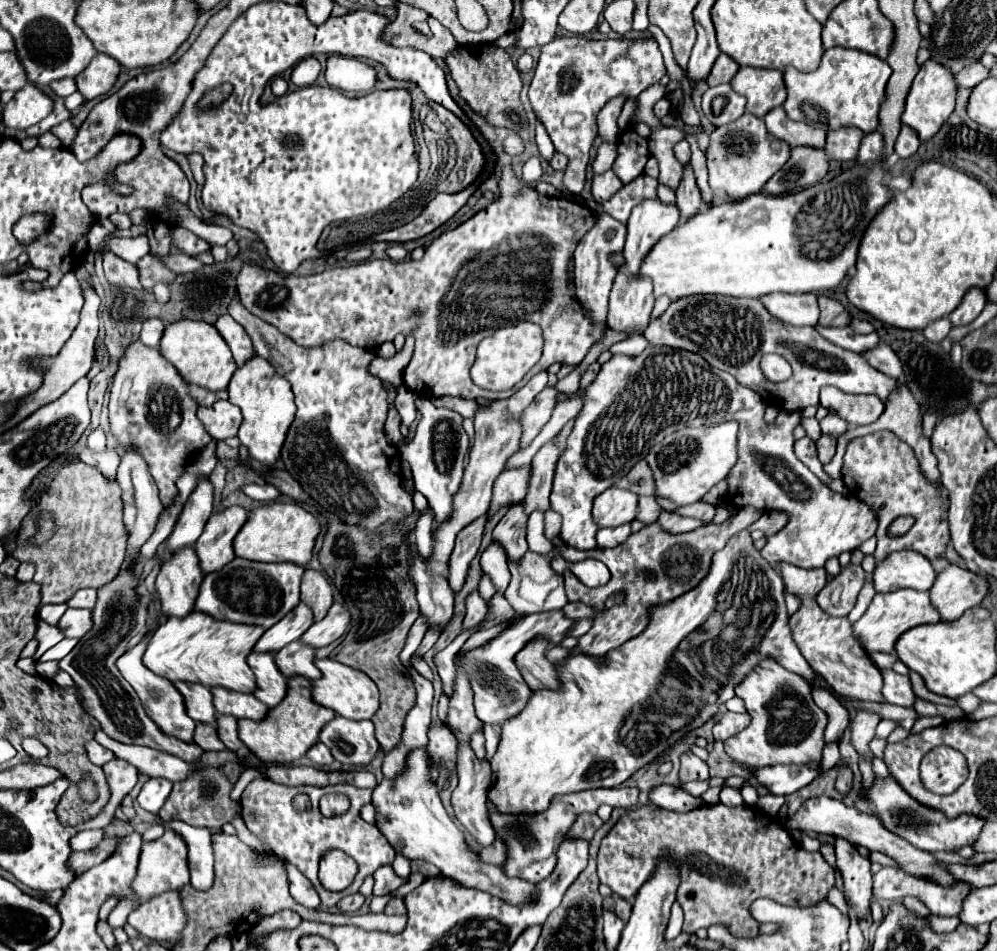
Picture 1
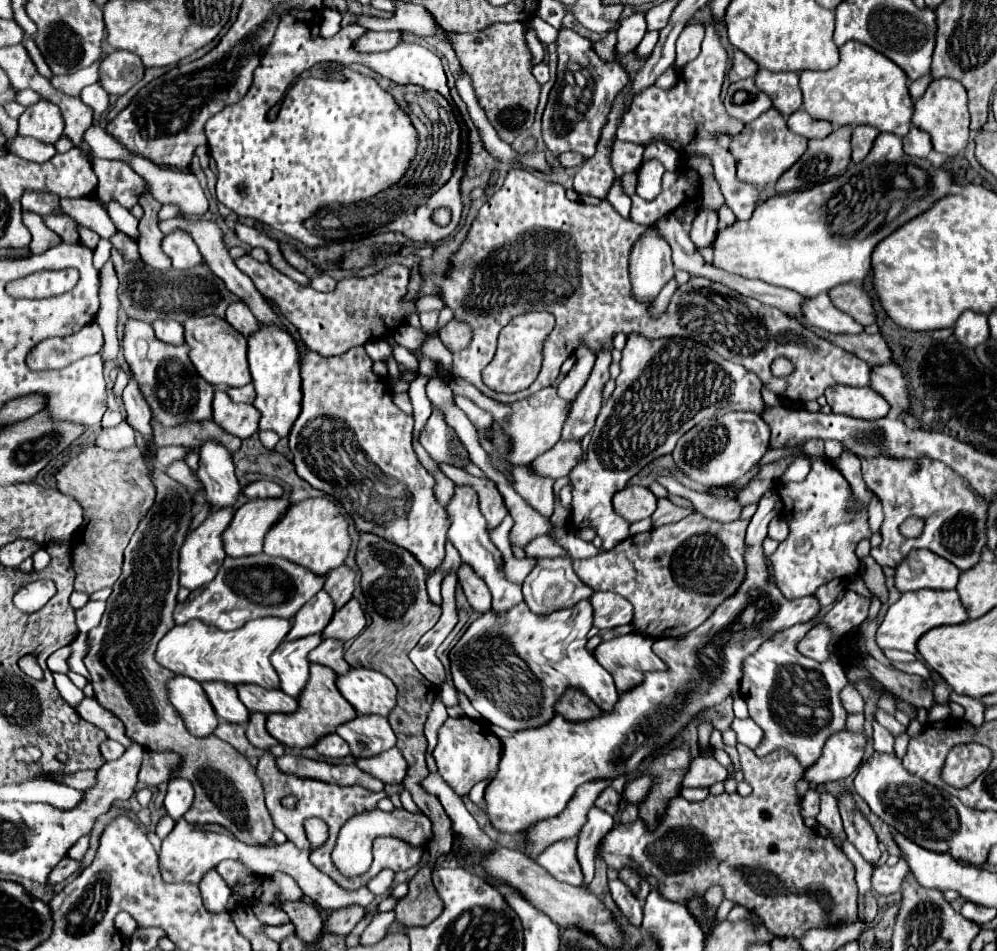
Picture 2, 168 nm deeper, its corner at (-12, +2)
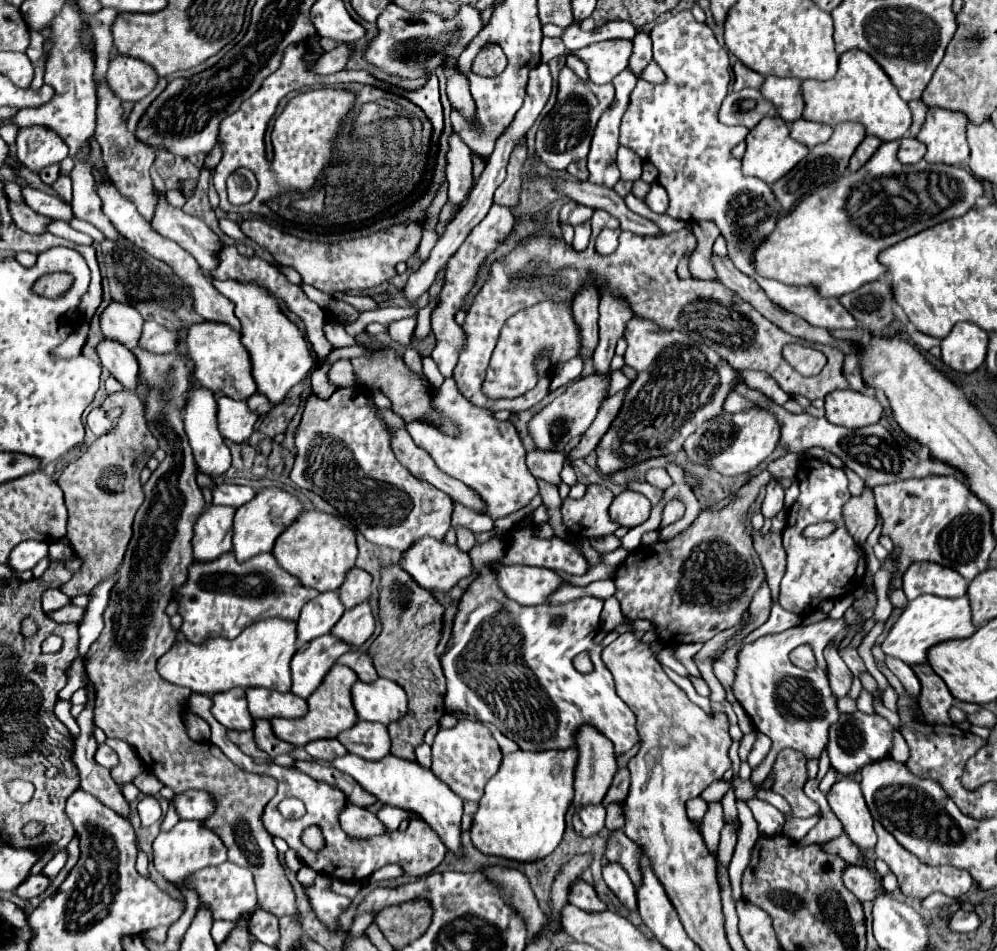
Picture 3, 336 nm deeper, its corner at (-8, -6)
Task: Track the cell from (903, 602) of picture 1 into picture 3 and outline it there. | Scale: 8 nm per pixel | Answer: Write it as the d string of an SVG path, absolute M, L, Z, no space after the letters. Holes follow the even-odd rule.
M919 596L913 602L907 604L891 632L887 634L883 642L883 652L887 656L899 658L907 662L909 666L913 664L925 664L927 662L927 652L931 646L947 642L947 640L963 640L975 634L975 626L971 620L971 606L969 598L939 598L939 596Z

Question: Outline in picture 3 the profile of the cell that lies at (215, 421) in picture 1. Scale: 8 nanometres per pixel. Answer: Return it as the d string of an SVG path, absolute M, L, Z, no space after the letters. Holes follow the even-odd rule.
M217 396L217 420L219 420L219 432L223 438L229 438L233 442L245 442L255 428L257 414L249 410L245 400L233 400L229 396Z

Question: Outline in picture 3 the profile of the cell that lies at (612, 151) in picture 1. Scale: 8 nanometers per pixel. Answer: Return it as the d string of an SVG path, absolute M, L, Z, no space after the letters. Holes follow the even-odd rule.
M619 146L617 166L621 170L621 180L639 180L641 178L643 160L633 150L629 150L625 146Z

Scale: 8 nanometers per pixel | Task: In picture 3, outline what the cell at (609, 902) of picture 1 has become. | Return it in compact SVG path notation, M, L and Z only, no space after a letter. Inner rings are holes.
M613 830L607 838L605 848L607 848L605 858L609 862L621 864L629 872L629 878L633 880L633 884L637 886L641 882L641 874L639 874L639 868L637 868L639 846L631 838L627 838L623 830Z

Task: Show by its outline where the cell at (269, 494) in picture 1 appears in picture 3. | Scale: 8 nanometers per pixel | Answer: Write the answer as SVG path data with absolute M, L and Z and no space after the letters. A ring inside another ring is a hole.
M215 484L213 488L213 504L225 504L239 508L241 504L249 502L255 496L255 490L249 486L237 486L237 484Z

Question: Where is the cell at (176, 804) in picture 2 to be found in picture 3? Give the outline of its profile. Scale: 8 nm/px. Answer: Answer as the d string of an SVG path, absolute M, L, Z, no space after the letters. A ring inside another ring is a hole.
M191 790L185 794L177 794L171 800L183 820L207 820L217 810L217 800L203 790Z

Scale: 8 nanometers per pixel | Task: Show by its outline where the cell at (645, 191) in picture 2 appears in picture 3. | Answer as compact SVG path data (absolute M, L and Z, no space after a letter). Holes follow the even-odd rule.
M653 182L653 186L651 186L651 192L647 194L645 202L647 202L647 206L649 206L653 212L657 212L657 214L665 214L665 212L667 212L667 206L669 206L667 192L665 192L661 186L657 186L655 182Z

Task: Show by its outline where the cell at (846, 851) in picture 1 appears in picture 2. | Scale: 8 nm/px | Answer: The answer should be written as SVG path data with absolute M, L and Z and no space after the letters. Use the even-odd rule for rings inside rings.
M849 794L841 796L839 812L843 818L843 828L845 828L847 840L859 850L859 854L865 858L867 864L877 868L879 858L881 858L881 850L877 846L877 834L873 832L869 822L863 818L863 814L855 810L855 804Z

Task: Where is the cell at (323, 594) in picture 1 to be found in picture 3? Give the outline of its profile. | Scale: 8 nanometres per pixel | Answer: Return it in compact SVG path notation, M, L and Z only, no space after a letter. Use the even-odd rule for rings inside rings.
M353 568L349 572L349 576L345 578L345 584L339 588L339 596L341 596L341 602L345 604L345 608L353 608L353 606L365 602L371 594L371 582L373 582L373 578L369 572L365 572L361 568Z

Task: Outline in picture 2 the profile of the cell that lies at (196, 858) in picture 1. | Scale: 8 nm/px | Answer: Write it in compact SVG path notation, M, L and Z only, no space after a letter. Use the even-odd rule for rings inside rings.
M215 868L203 876L203 880L199 882L199 890L203 896L203 904L209 908L209 912L225 912L231 890Z

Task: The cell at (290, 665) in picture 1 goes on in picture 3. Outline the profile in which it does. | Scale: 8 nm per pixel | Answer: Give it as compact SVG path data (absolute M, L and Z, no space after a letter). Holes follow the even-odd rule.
M353 650L353 652L349 652L349 656L341 656L341 660L337 660L337 662L353 668L357 672L359 680L363 680L363 682L373 682L379 678L379 674L373 666L373 658L367 652Z

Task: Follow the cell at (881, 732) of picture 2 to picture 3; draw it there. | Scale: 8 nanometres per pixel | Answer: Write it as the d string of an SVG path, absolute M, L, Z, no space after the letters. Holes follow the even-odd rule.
M863 688L861 690L861 694L859 694L859 698L857 698L857 708L861 710L861 712L865 712L865 714L873 714L875 710L873 710L873 704L871 704L871 694Z

